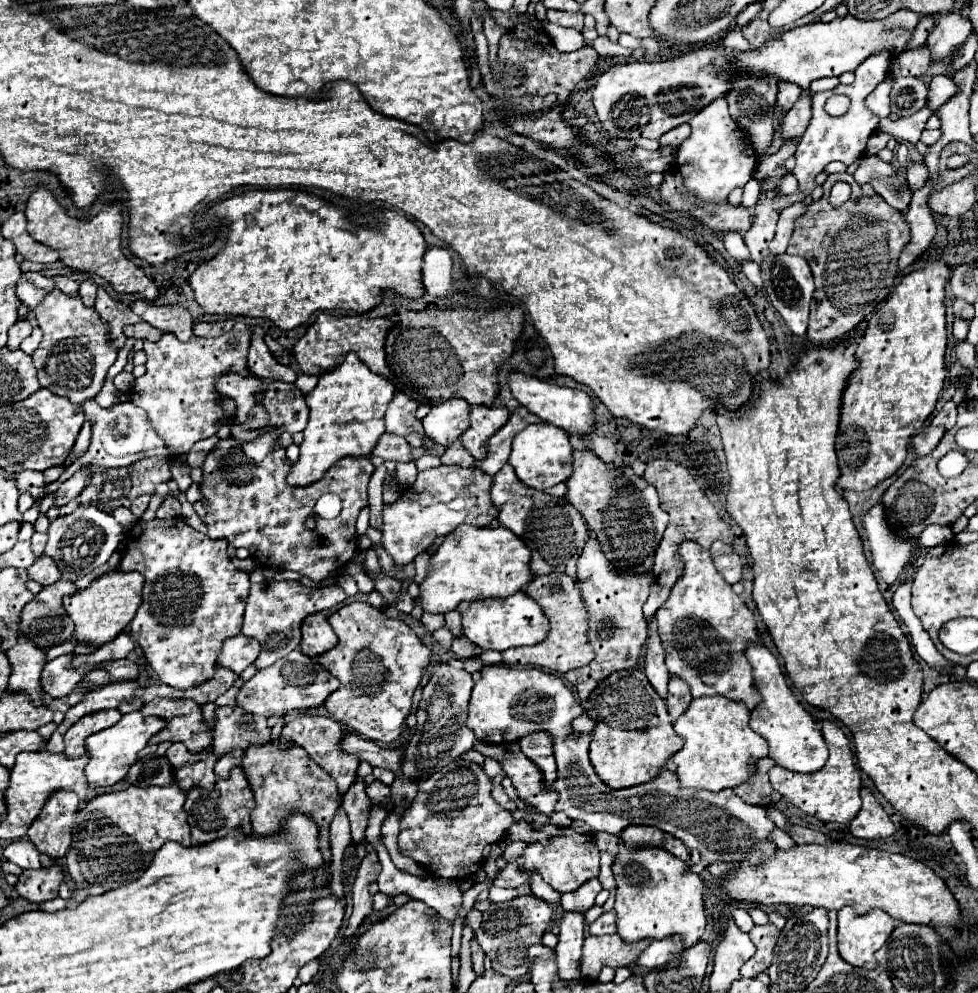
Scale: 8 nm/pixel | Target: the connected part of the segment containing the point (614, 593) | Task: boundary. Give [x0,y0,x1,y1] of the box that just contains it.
[564,532,650,700]

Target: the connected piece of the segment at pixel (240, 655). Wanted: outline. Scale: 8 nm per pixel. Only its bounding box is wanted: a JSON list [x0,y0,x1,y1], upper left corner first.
[218,634,260,674]

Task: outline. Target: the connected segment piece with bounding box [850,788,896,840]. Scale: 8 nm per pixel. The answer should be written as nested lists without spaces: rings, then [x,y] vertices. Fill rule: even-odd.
[[[862,788],[862,810],[850,822],[850,832],[856,838],[876,840],[876,838],[892,836],[894,830],[896,828],[894,828],[890,816],[884,812],[884,808],[878,804],[878,800],[870,794],[870,790]]]

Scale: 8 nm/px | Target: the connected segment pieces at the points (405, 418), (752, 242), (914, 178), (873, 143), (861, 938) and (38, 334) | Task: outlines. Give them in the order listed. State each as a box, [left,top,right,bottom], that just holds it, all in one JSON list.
[[386,392,422,436],[744,178,778,264],[906,162,928,190],[868,132,894,154],[837,906,896,968],[20,328,42,354]]

